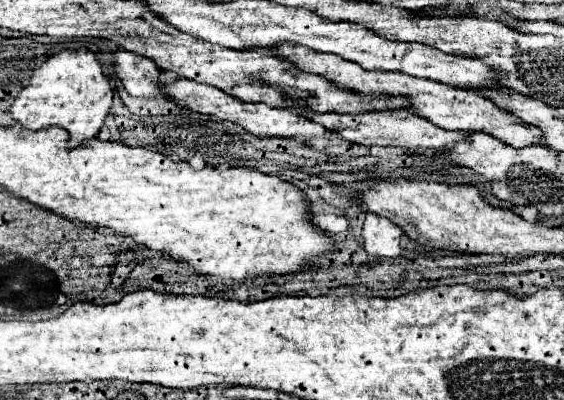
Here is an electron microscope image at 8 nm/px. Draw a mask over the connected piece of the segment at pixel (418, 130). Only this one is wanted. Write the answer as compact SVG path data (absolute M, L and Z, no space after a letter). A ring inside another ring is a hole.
M390 109L390 111L374 111L374 113L316 113L316 111L302 111L308 119L324 125L326 129L334 129L340 133L340 137L362 143L362 145L390 145L390 147L402 147L412 153L424 151L424 149L440 149L450 143L460 143L468 139L468 133L462 131L446 131L430 123L428 119L420 115L412 115L410 109Z

